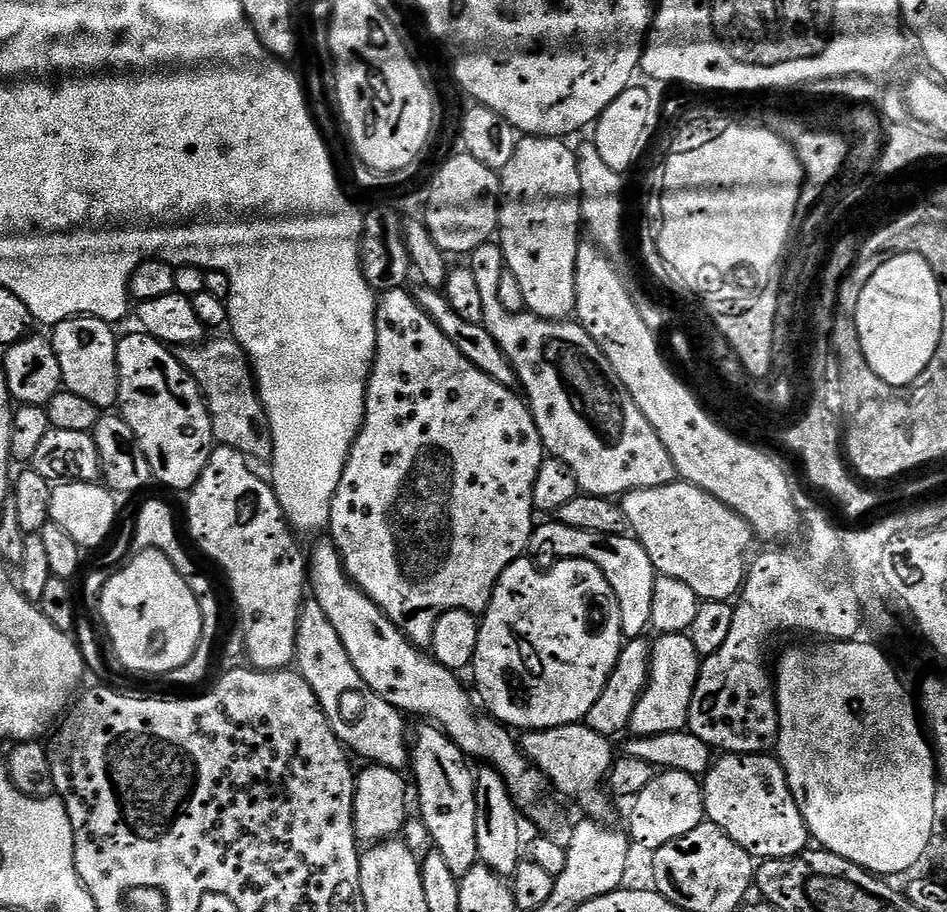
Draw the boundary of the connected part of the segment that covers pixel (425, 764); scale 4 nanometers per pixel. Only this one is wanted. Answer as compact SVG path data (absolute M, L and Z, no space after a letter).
M422 722L410 740L410 766L414 770L420 804L420 819L431 834L433 847L442 854L457 879L479 861L477 854L476 781L469 759L440 728Z

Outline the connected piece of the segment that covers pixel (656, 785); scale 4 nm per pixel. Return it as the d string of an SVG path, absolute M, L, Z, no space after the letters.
M657 771L655 778L631 801L632 817L628 820L627 835L631 843L642 843L653 849L690 834L694 826L705 823L704 790L697 777L685 772Z

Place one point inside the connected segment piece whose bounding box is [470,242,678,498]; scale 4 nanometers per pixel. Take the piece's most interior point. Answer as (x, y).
(586, 418)

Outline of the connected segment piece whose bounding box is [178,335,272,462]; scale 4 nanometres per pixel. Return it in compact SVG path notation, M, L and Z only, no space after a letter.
M227 335L217 340L205 339L198 344L187 344L179 349L182 366L198 382L208 401L208 413L212 416L212 439L217 445L225 444L244 456L271 461L272 431L268 415L256 388L256 375L252 373L252 362L237 340Z

